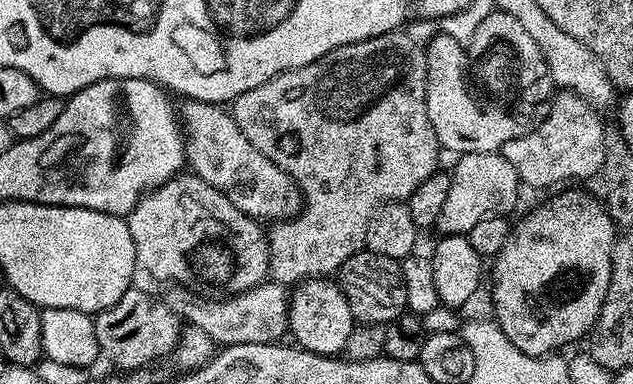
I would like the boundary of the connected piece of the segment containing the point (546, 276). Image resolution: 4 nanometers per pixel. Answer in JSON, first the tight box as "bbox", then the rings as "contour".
{"bbox":[489,188,615,358],"contour":[[[563,188],[552,198],[544,200],[540,206],[535,206],[523,219],[512,225],[509,232],[509,240],[505,240],[505,248],[501,248],[501,252],[496,254],[493,259],[493,265],[489,270],[489,282],[491,278],[491,302],[495,305],[494,321],[498,322],[501,332],[505,332],[505,336],[509,336],[509,340],[517,348],[521,348],[521,352],[525,352],[534,358],[554,355],[562,346],[567,346],[570,342],[575,342],[578,338],[586,339],[590,335],[597,316],[601,312],[601,304],[605,304],[605,296],[609,292],[609,280],[611,279],[611,249],[615,246],[615,224],[611,221],[611,216],[607,212],[606,205],[602,201],[599,202],[591,194],[586,194],[583,190],[567,190],[571,188]]]}

